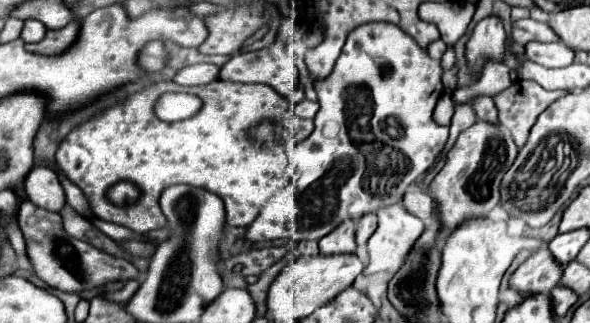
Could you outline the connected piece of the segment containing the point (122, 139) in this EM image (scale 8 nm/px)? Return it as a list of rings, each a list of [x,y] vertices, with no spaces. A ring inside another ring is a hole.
[[[217,79],[199,87],[181,87],[173,81],[159,81],[71,129],[71,133],[61,141],[55,159],[65,175],[79,185],[95,217],[117,225],[127,225],[127,229],[139,235],[167,225],[167,219],[159,209],[159,197],[175,183],[213,191],[225,201],[227,225],[249,227],[259,211],[295,211],[295,183],[291,179],[295,171],[293,153],[287,155],[281,145],[255,145],[255,141],[247,137],[247,129],[263,119],[279,119],[287,127],[293,141],[303,141],[313,131],[313,121],[299,119],[293,109],[287,107],[287,99],[277,95],[269,85]],[[165,91],[193,93],[203,101],[203,107],[197,115],[183,121],[159,121],[153,113],[153,105]],[[297,131],[299,139],[295,139]],[[285,167],[290,183],[286,179]],[[119,181],[137,185],[141,191],[139,199],[125,205],[113,205],[107,199],[107,191]],[[276,194],[279,201],[274,201]]]

